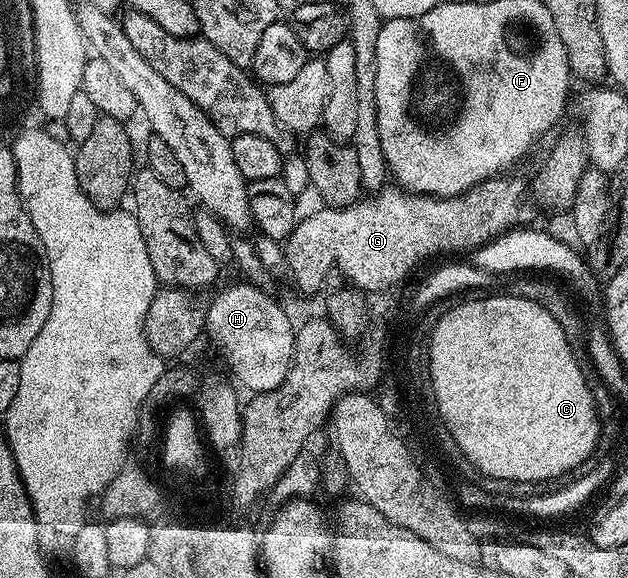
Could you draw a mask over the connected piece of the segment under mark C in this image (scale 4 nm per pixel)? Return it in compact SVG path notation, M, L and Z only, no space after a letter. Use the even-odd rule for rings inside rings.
M509 294L503 296L486 296L483 300L466 300L455 308L450 308L438 320L434 333L429 333L432 342L432 378L438 384L438 400L440 410L446 412L454 428L454 436L459 437L460 450L482 476L491 476L497 480L519 480L520 482L551 482L557 476L573 470L577 464L582 464L594 452L594 447L600 443L600 415L595 408L591 381L580 372L577 358L573 356L560 322L556 322L544 307L534 301Z

